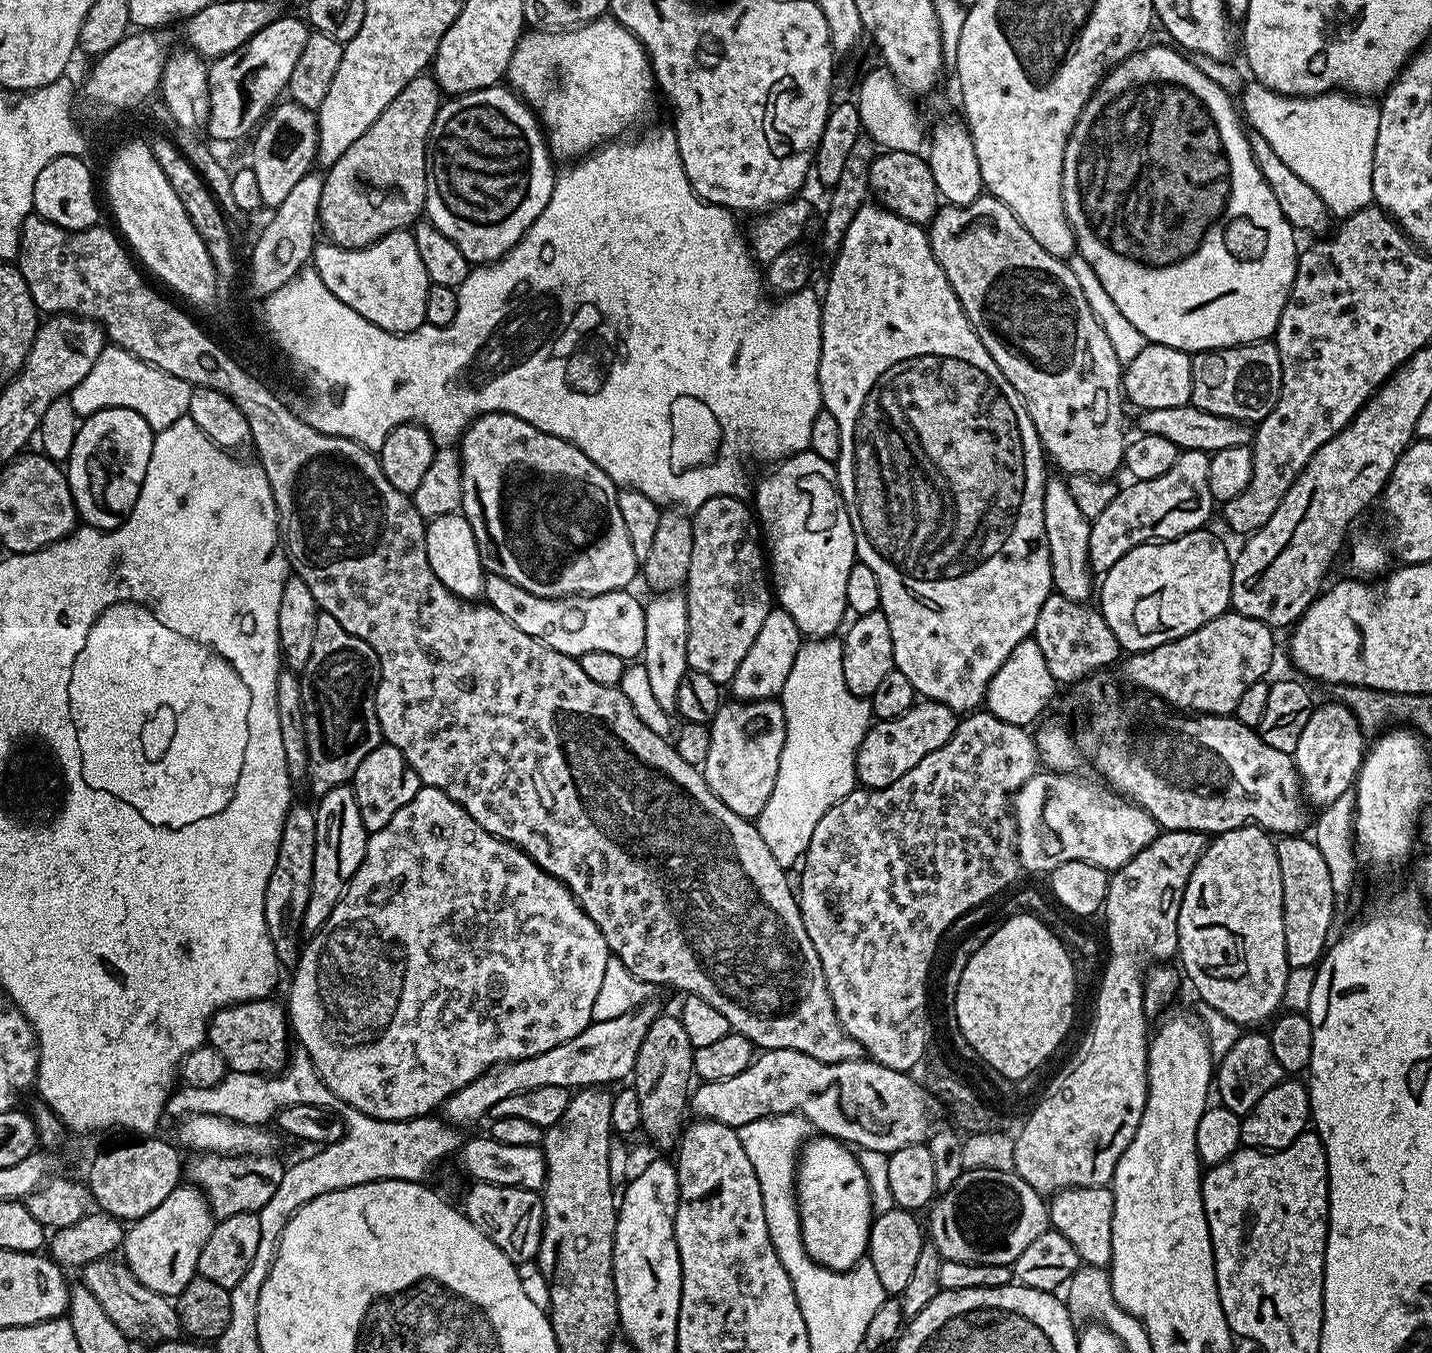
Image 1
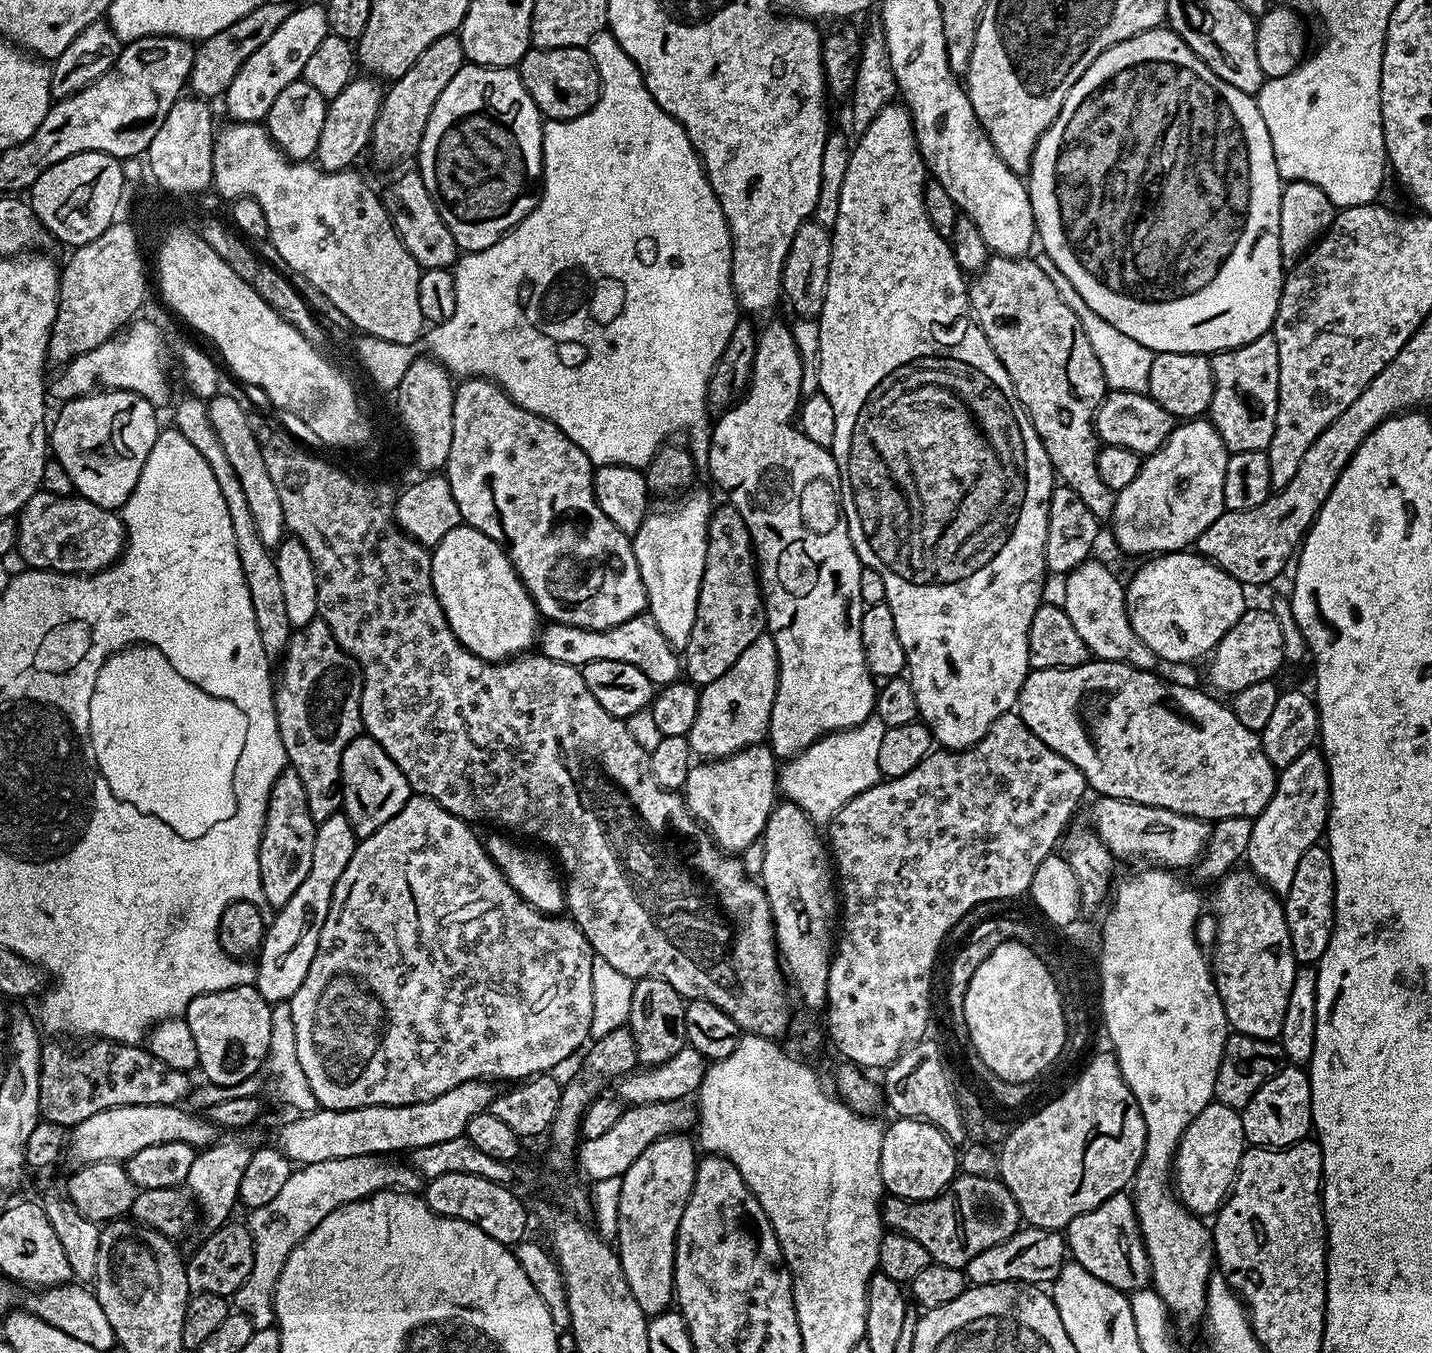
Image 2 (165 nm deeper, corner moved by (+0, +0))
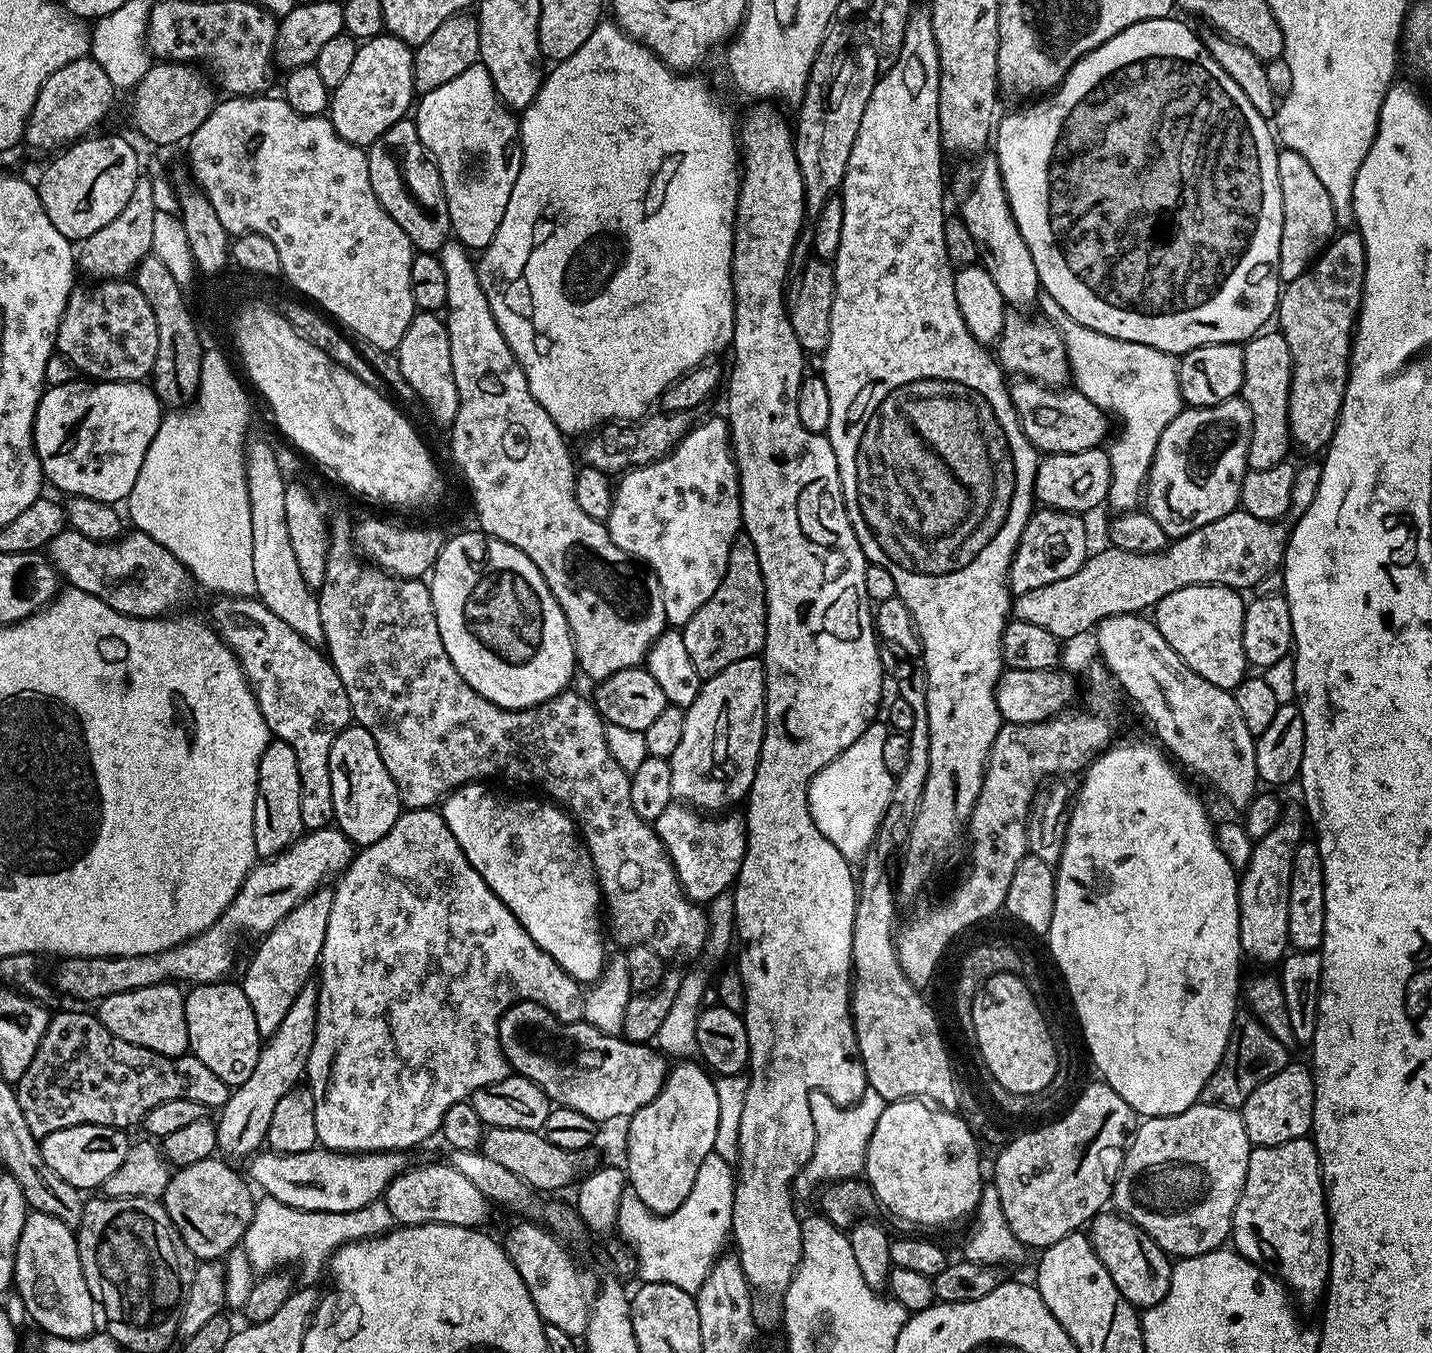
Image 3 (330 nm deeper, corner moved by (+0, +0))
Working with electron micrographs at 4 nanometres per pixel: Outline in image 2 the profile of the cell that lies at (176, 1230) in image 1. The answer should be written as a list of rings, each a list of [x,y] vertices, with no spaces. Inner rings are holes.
[[[228,1134],[228,1137],[217,1139],[215,1144],[197,1151],[194,1166],[190,1166],[190,1174],[186,1181],[187,1191],[190,1193],[197,1209],[199,1219],[204,1220],[205,1233],[213,1232],[215,1228],[229,1223],[232,1207],[237,1207],[242,1186],[242,1174],[246,1174],[246,1166],[250,1166],[250,1158],[254,1151],[254,1144],[243,1140],[243,1135]]]

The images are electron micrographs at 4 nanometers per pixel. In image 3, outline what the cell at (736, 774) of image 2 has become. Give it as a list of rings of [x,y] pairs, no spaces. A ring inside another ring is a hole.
[[[674,802],[658,814],[654,827],[660,841],[668,850],[680,884],[689,900],[704,906],[729,891],[740,873],[742,858],[746,854],[748,826],[743,815],[705,814],[683,802]]]

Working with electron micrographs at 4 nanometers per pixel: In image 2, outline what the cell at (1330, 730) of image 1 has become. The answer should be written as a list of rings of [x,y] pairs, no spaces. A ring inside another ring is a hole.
[[[1311,747],[1298,754],[1290,766],[1279,769],[1270,802],[1252,822],[1247,867],[1277,896],[1287,896],[1290,882],[1294,882],[1294,873],[1298,871],[1298,862],[1302,862],[1302,854],[1317,847],[1319,840],[1316,839],[1325,835],[1327,823],[1328,767],[1323,751]]]

